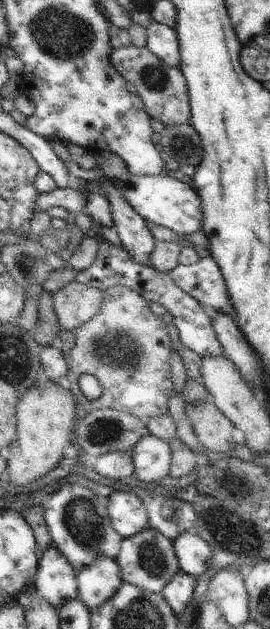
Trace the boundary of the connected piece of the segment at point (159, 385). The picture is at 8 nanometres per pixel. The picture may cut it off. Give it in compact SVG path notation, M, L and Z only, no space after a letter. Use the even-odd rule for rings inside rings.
M120 284L105 290L102 305L96 317L92 317L90 321L74 331L75 344L71 354L68 355L66 377L71 383L71 393L76 398L76 403L86 412L110 408L129 413L143 420L167 413L169 411L168 397L174 392L173 379L170 376L170 355L174 352L174 348L166 326L163 319L150 310L146 299L140 297L136 291ZM84 373L94 375L101 385L102 394L96 400L89 401L80 391L78 379Z

